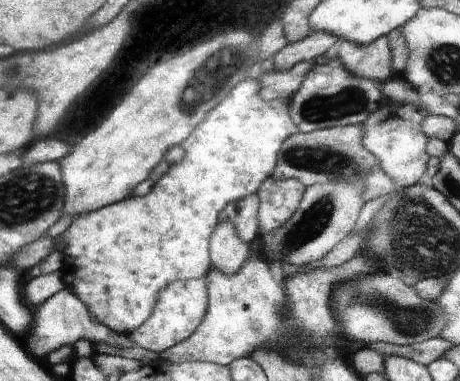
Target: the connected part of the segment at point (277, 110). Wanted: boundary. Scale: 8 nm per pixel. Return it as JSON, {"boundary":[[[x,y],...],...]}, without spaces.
{"boundary":[[[256,73],[242,80],[237,86],[234,86],[232,92],[210,112],[208,119],[196,128],[196,131],[189,137],[189,140],[184,142],[182,146],[186,150],[186,155],[183,161],[171,166],[170,171],[155,184],[149,196],[144,195],[136,198],[131,196],[121,202],[79,216],[62,236],[54,240],[55,246],[53,252],[59,251],[63,253],[66,258],[65,268],[62,268],[66,288],[77,293],[78,297],[81,297],[88,304],[90,310],[100,319],[100,322],[110,326],[118,333],[132,336],[137,328],[151,318],[157,306],[161,291],[165,290],[165,288],[175,281],[189,281],[191,279],[207,277],[214,268],[214,262],[212,261],[212,236],[219,228],[224,218],[226,208],[233,201],[244,199],[245,196],[252,195],[260,190],[261,183],[263,183],[265,179],[271,178],[273,169],[276,168],[277,153],[281,148],[281,144],[289,138],[289,135],[295,135],[296,132],[299,131],[288,109],[290,106],[289,100],[290,99],[273,99],[268,101],[262,97],[260,95],[260,84],[256,79]]]}

